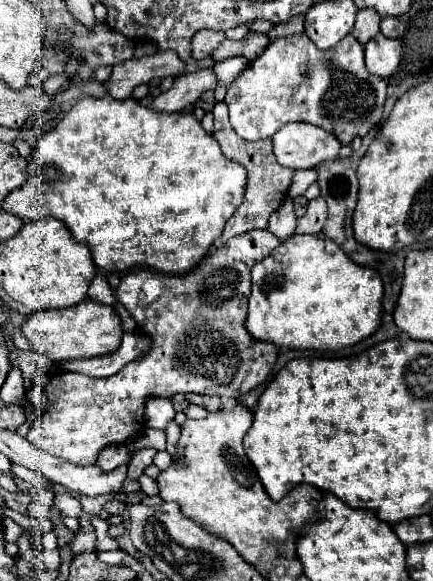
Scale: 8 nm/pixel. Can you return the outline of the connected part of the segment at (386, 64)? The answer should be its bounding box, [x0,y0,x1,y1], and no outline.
[365,35,401,77]

